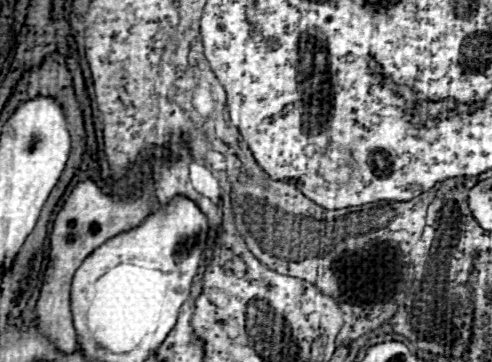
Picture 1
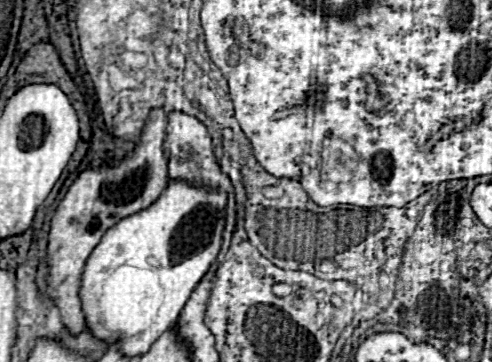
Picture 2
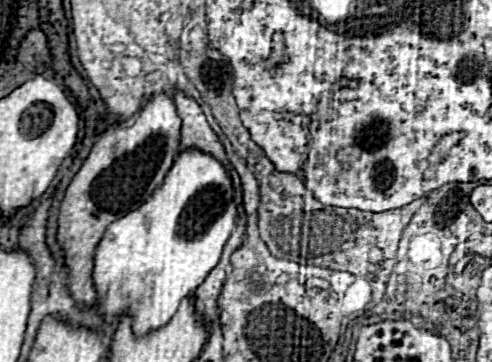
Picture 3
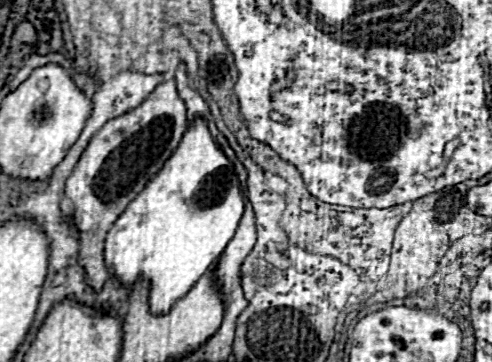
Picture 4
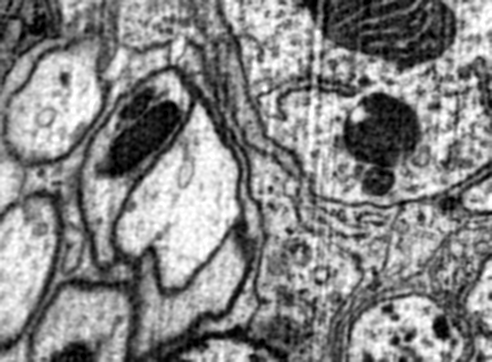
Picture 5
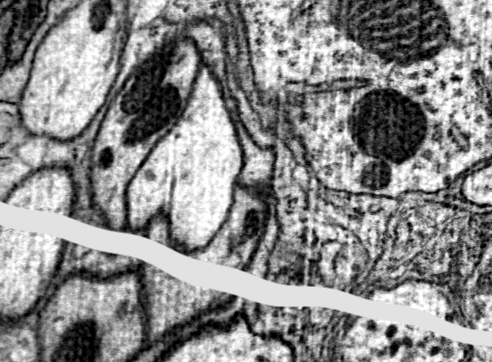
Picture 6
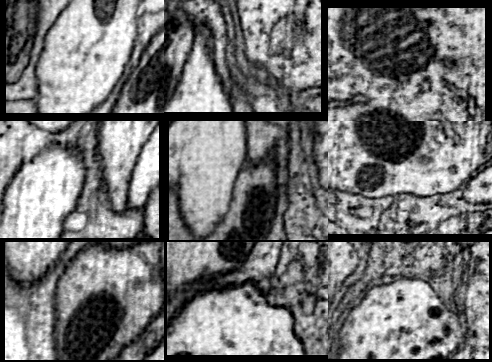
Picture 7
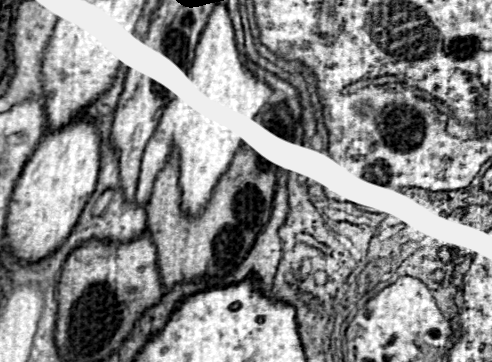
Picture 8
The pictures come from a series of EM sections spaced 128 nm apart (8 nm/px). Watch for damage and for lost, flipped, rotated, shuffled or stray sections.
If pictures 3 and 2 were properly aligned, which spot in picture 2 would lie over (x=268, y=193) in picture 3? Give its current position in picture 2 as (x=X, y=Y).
(x=268, y=193)

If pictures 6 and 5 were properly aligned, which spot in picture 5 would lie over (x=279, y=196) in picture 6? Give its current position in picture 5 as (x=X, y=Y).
(x=276, y=206)

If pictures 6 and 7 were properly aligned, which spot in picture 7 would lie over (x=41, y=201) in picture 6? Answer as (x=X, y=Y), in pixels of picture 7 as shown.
(x=32, y=206)

